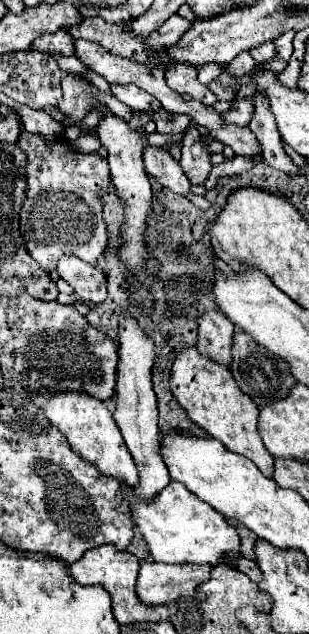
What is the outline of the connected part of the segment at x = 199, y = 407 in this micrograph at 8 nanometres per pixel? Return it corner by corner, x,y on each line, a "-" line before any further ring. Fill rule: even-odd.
185,348
175,358
169,386
177,402
187,410
189,418
195,424
199,424
199,428
209,432
215,440
223,442
227,450
235,454
243,454
245,458
253,460
253,464
267,478
271,478
273,456
267,452
267,448
263,448
263,442
259,440
257,404
251,400
251,396
247,396
245,392
239,392
239,386
235,384
235,378
231,376
225,364
215,364
213,360
207,360
207,356
203,356
197,348

